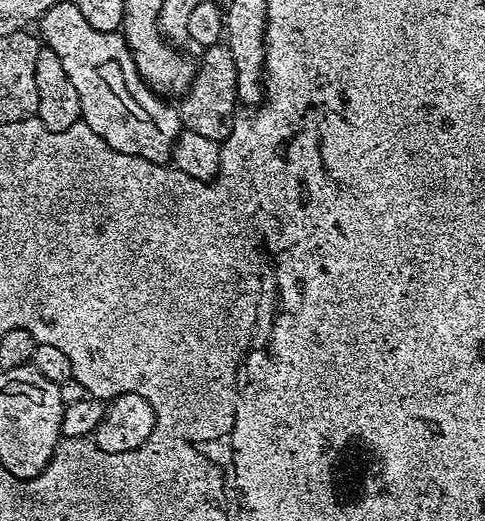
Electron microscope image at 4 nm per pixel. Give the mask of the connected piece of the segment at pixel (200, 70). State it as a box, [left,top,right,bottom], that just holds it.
[180,45,238,142]

